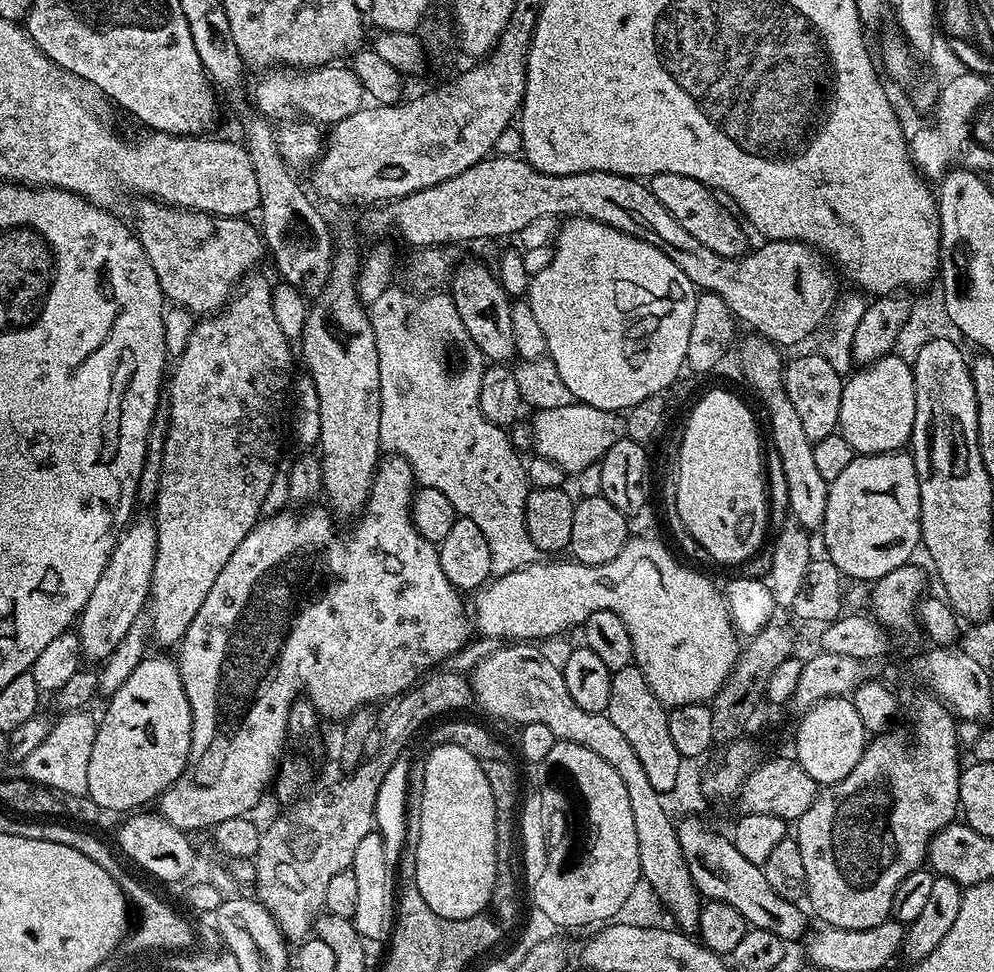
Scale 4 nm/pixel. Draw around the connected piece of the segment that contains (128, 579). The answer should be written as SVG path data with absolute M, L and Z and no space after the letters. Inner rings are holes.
M133 519L128 527L121 532L116 540L114 550L106 562L106 570L102 570L102 578L94 585L94 590L90 594L90 602L78 617L78 635L80 637L80 654L85 661L97 660L103 662L108 659L108 655L122 642L122 637L126 630L134 623L134 618L138 618L140 612L145 611L150 600L152 590L152 574L154 572L154 558L156 557L156 522L155 519L148 520Z

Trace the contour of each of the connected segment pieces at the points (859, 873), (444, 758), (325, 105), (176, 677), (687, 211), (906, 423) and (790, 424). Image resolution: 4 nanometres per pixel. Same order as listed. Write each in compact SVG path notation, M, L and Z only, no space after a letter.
M928 698L928 701L916 712L916 717L912 720L912 744L907 744L904 740L899 740L892 733L892 730L883 734L876 734L865 743L862 758L858 758L858 766L846 774L838 782L821 787L816 793L814 802L802 818L795 821L794 838L802 850L802 863L806 865L806 886L808 887L807 903L812 903L812 908L821 916L825 925L834 928L845 928L846 930L866 930L870 926L878 926L883 920L889 919L892 915L892 903L894 902L894 890L898 890L898 882L906 878L916 868L925 863L928 855L928 843L933 836L940 832L946 825L953 823L957 819L960 807L960 795L958 786L960 785L960 774L962 763L960 764L960 744L956 741L956 724L951 712L935 698Z
M437 744L431 751L432 753L427 753L427 755L424 756L425 782L423 783L422 797L422 834L418 838L418 846L416 847L418 890L421 891L422 898L426 898L426 906L430 906L430 910L434 910L434 914L438 914L442 918L465 920L472 916L479 917L481 913L488 908L488 903L490 902L492 891L494 890L494 882L496 881L494 796L490 790L490 783L487 782L482 761L474 754L470 754L470 750L466 750L462 746L454 746L453 744Z
M333 62L303 70L283 66L273 67L265 71L261 75L264 77L256 84L255 107L265 118L273 118L272 116L292 118L297 112L300 115L297 117L320 126L337 124L339 120L354 114L366 104L366 93L362 82L358 82L358 74L354 74L351 67L344 65L343 68L342 65L343 63Z
M160 654L164 656L152 656L141 660L138 666L134 666L134 674L130 674L130 678L126 678L126 682L122 682L122 686L118 686L118 690L114 695L107 697L108 709L104 712L104 717L99 717L96 726L96 737L94 738L94 746L90 750L90 770L86 773L86 782L88 783L88 797L97 803L97 806L105 813L108 812L124 812L131 813L133 810L143 809L148 804L155 801L171 786L175 780L182 774L182 770L188 761L190 754L190 738L192 737L192 715L190 714L190 702L186 698L186 690L182 686L182 678L180 677L180 665L175 659L172 660L171 655Z
M659 172L657 176L651 177L650 187L654 198L678 218L678 223L682 230L687 230L689 234L694 234L702 246L714 250L714 254L723 256L742 256L749 251L750 243L744 237L744 232L740 229L741 221L731 216L714 195L713 189L708 188L702 182L694 178L686 178L686 174L670 174L669 172Z
M889 354L881 357L880 360L875 360L872 364L863 365L859 370L853 371L844 381L838 432L846 438L846 442L850 442L853 453L873 456L879 452L894 452L903 449L911 441L914 406L916 405L914 374L911 363L896 355Z
M748 334L748 337L742 340L738 344L740 368L744 371L745 378L756 387L757 394L764 399L764 404L768 407L768 428L772 431L769 432L770 438L774 446L778 446L778 455L782 457L791 519L796 519L793 521L805 530L823 529L829 481L824 480L822 474L818 474L812 449L813 441L806 438L798 413L795 412L794 406L790 406L790 398L784 389L785 361L780 360L781 349L759 334Z

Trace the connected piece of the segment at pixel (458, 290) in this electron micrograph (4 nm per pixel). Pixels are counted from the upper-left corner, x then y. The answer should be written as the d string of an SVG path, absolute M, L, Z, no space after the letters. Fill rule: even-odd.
M476 260L457 263L450 276L450 295L454 306L458 306L458 316L472 340L487 361L504 362L514 352L514 320L512 304L507 292L500 285L500 277L484 264Z

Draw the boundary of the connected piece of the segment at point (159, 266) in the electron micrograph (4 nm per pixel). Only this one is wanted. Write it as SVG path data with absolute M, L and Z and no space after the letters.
M140 198L135 201L136 204L136 224L134 231L136 237L140 239L141 246L146 250L146 258L150 258L150 266L154 266L154 274L158 274L158 286L163 290L165 297L176 304L181 304L184 308L189 308L196 314L211 314L220 311L225 304L233 298L234 289L240 284L246 276L253 271L252 268L260 260L260 255L265 255L266 245L262 239L262 233L255 223L247 224L247 219L238 216L211 216L208 212L194 212L190 208L174 208L170 204L161 204L159 200L151 198Z

